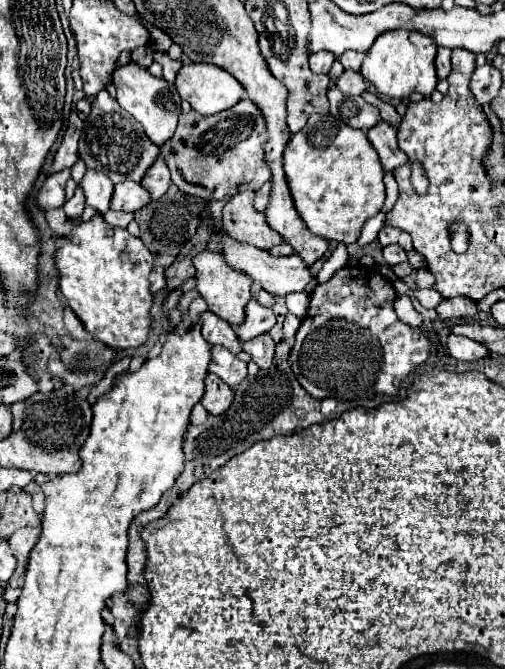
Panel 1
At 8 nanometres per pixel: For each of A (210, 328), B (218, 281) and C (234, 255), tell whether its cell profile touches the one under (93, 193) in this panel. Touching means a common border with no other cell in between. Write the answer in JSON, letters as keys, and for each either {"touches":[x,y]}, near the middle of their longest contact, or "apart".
{"A":"apart","B":"apart","C":"apart"}

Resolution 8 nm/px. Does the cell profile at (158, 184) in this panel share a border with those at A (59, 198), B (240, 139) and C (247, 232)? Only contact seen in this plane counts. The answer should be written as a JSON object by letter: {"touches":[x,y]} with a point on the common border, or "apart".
{"A":"apart","B":{"touches":[167,166]},"C":"apart"}

